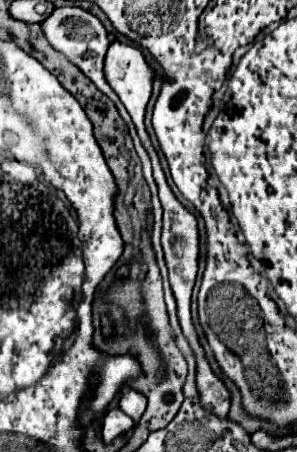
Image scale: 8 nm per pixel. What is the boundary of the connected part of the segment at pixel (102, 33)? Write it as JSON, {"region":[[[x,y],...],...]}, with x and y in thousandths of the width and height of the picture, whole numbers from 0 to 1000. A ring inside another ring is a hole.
{"region":[[[189,18],[168,35],[162,35],[162,44],[148,44],[141,49],[141,62],[148,62],[148,75],[155,75],[155,84],[162,84],[162,93],[189,106],[189,111],[202,111],[242,142],[256,142],[323,190],[330,190],[330,199],[343,199],[370,221],[380,221],[401,252],[428,274],[431,294],[438,296],[448,321],[471,350],[471,361],[481,378],[481,389],[488,394],[492,405],[498,407],[505,423],[512,425],[508,431],[508,451],[512,451],[512,473],[515,473],[515,502],[512,502],[512,544],[525,566],[525,544],[519,544],[519,531],[532,531],[542,542],[542,515],[545,515],[545,476],[549,476],[549,460],[539,449],[532,436],[532,414],[522,405],[512,383],[512,365],[505,350],[485,330],[471,305],[461,296],[458,283],[431,252],[428,243],[421,241],[418,232],[404,223],[401,215],[394,212],[391,204],[364,190],[364,181],[357,181],[357,173],[350,173],[350,124],[357,124],[357,111],[364,111],[364,102],[370,102],[370,88],[364,88],[364,71],[357,71],[357,62],[350,62],[350,53],[316,35],[316,31],[303,31],[296,22],[283,22],[283,18]]]}

